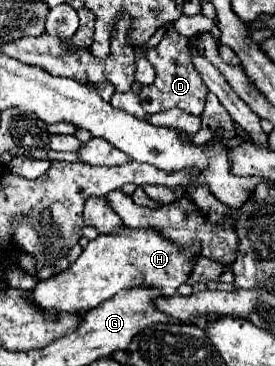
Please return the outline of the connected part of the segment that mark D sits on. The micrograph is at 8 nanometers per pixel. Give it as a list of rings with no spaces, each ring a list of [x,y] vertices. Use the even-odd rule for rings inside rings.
[[[169,29],[163,37],[163,41],[157,47],[145,49],[145,59],[155,67],[157,77],[155,83],[149,87],[143,87],[139,97],[141,97],[141,105],[147,113],[159,113],[159,111],[167,111],[173,107],[183,109],[185,113],[191,115],[201,115],[203,107],[205,107],[205,83],[201,79],[201,75],[197,73],[197,69],[191,63],[191,51],[189,51],[189,39],[175,33],[175,29]]]

